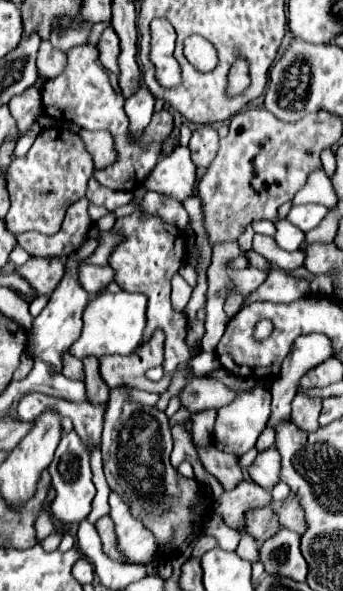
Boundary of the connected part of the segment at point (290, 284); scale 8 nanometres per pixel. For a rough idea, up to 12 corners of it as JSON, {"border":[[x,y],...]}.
{"border":[[271,269],[243,305],[257,299],[291,303],[307,297],[309,281]]}

